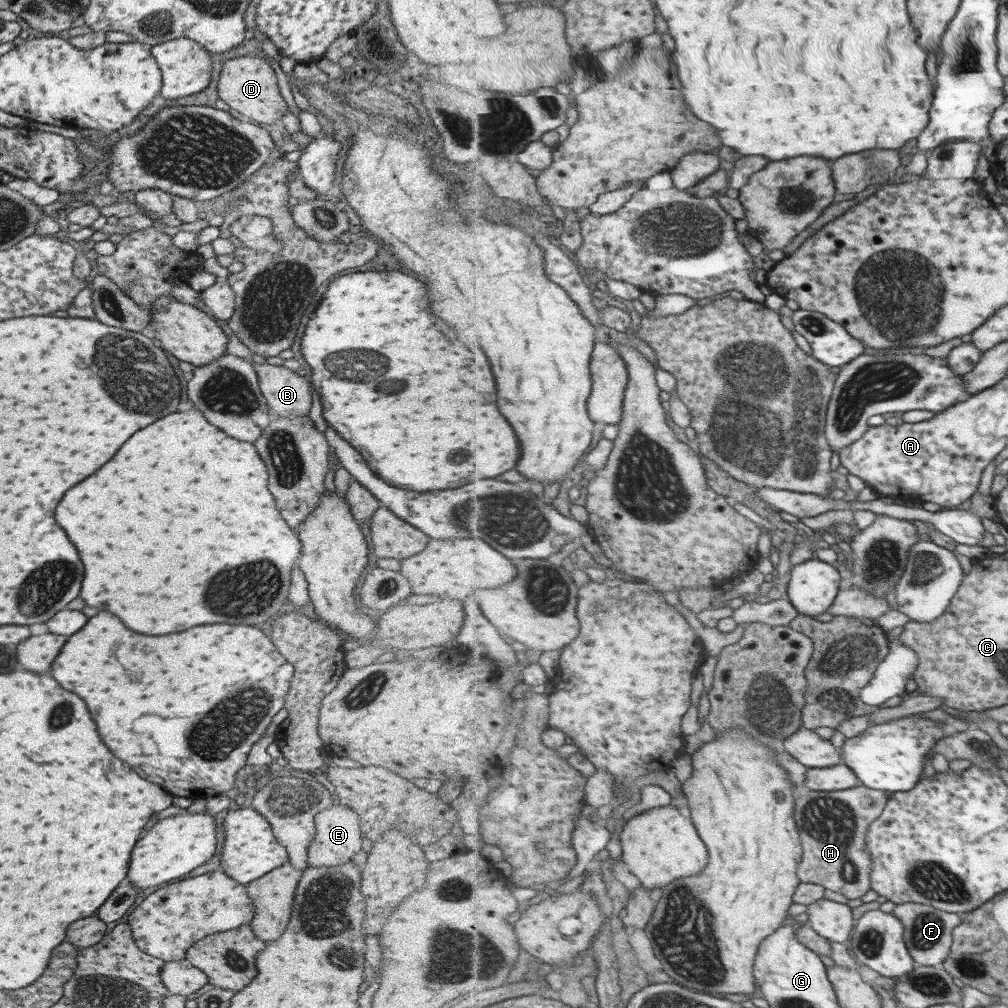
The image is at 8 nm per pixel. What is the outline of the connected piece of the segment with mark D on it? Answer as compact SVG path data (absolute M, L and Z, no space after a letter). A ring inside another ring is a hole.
M242 56L222 62L216 86L218 98L254 124L274 124L285 114L286 105L279 91L273 68L261 57Z

